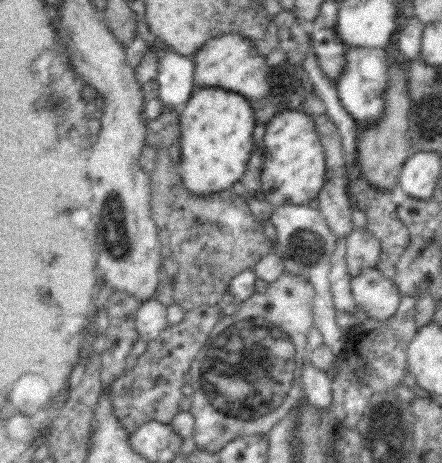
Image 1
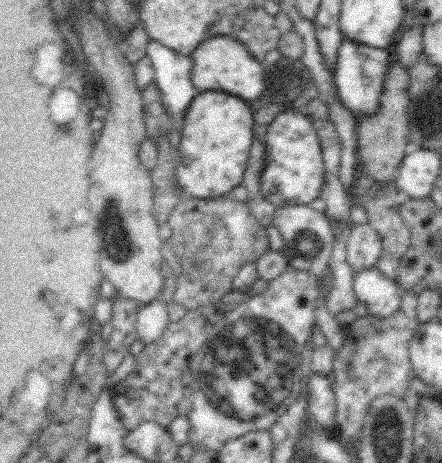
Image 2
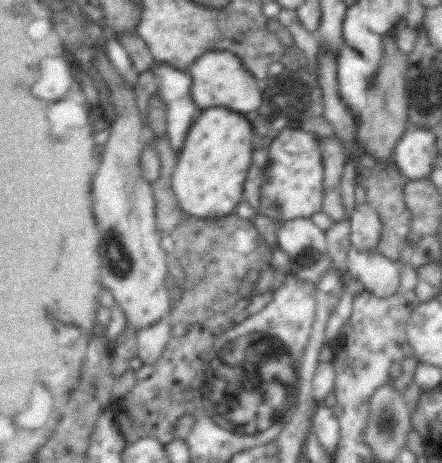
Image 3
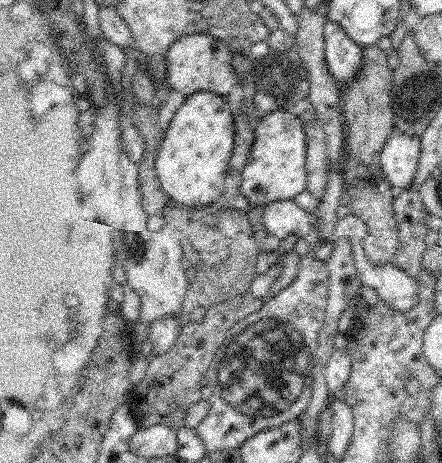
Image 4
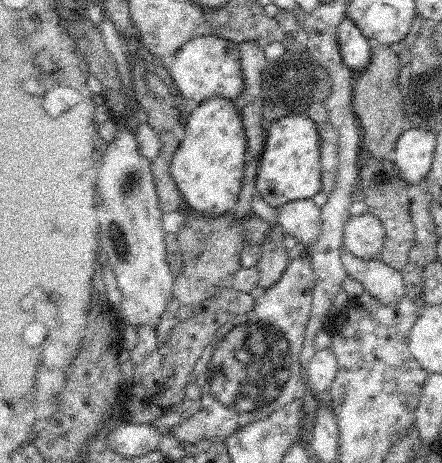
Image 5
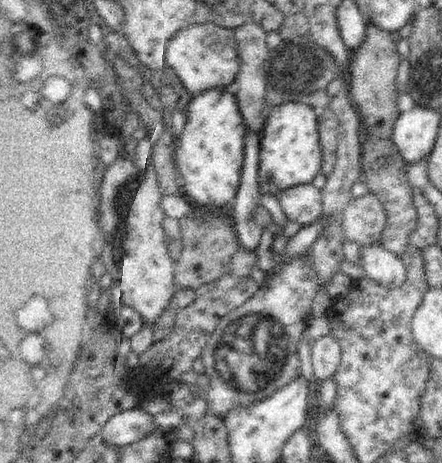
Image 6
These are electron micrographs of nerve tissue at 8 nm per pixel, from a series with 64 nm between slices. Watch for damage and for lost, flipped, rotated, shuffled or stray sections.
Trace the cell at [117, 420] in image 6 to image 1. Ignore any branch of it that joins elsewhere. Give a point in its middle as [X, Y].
[157, 442]

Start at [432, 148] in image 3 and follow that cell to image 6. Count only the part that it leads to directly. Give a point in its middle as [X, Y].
[415, 131]

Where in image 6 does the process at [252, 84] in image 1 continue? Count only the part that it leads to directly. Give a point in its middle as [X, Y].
[205, 56]

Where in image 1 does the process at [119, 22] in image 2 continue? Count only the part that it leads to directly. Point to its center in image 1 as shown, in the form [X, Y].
[120, 18]

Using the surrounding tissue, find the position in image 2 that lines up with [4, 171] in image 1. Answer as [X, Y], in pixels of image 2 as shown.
[4, 171]

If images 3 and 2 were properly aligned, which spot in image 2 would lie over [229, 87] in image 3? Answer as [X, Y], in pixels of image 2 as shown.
[228, 72]

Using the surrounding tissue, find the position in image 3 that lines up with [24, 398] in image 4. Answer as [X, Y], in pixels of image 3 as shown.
[10, 411]

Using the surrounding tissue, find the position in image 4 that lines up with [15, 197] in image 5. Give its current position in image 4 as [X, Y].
[0, 195]

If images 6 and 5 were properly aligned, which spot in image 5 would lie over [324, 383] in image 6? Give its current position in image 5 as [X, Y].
[323, 397]

